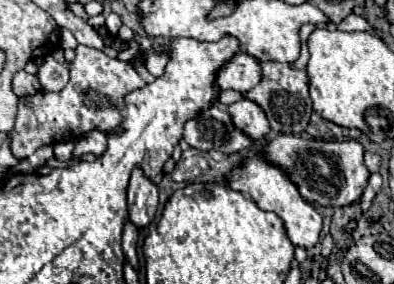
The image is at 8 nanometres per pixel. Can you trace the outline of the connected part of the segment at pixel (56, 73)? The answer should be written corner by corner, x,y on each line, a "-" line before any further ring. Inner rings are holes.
47,55
37,71
37,77
45,91
61,91
69,81
69,69
67,65
57,63
51,55

